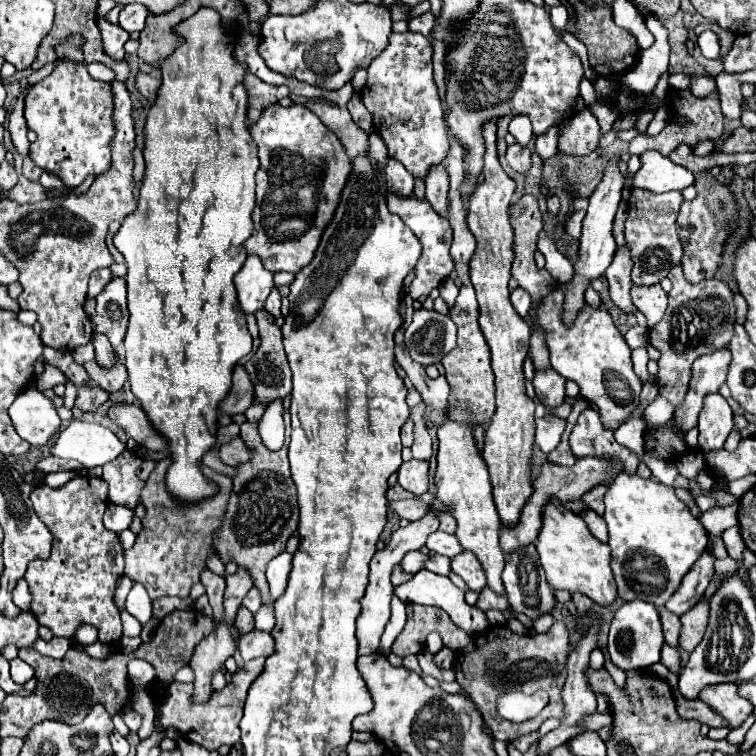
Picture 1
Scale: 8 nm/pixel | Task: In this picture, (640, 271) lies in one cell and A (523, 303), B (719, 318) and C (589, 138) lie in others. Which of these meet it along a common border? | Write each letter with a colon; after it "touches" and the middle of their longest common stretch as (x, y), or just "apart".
A: apart
B: touches (671, 267)
C: apart

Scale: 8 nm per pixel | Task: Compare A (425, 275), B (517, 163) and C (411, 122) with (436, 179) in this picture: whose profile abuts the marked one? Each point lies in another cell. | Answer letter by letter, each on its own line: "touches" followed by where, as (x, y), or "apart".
A: touches (434, 208)
B: apart
C: touches (432, 167)

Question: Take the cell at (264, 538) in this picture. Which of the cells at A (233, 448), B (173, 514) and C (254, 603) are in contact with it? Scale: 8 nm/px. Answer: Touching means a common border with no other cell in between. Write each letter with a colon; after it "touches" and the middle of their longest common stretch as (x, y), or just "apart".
A: touches (248, 447)
B: touches (222, 517)
C: touches (258, 592)

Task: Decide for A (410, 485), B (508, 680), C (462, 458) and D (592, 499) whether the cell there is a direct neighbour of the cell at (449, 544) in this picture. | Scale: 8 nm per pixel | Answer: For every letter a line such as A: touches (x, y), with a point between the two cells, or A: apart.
A: apart
B: apart
C: touches (459, 542)
D: apart

